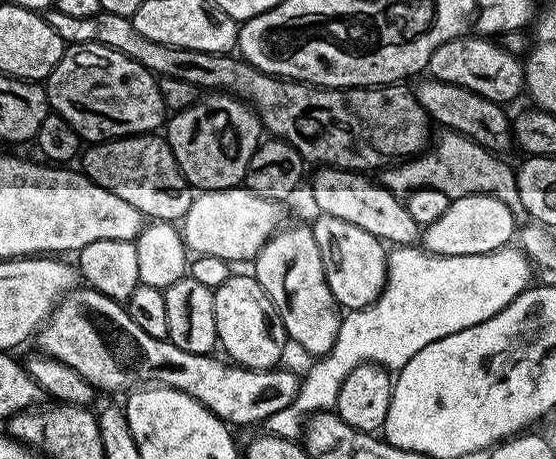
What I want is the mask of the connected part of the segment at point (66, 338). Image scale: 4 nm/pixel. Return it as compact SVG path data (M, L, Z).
M88 285L61 296L37 332L35 343L44 354L75 369L75 373L83 376L98 392L125 393L145 384L170 387L195 397L229 425L264 424L273 413L287 409L295 401L302 381L302 376L293 371L251 369L213 355L187 353L187 349L179 349L168 339L147 337L147 333L131 321L122 304Z

